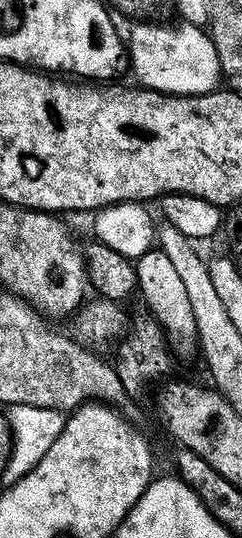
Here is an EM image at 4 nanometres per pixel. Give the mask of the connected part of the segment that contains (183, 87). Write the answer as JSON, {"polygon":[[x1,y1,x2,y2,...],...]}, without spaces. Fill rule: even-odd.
{"polygon":[[143,21,129,35,129,67,135,70,142,86,162,95,209,95,220,90,223,66,210,34,202,27,178,25,158,27,155,21]]}

